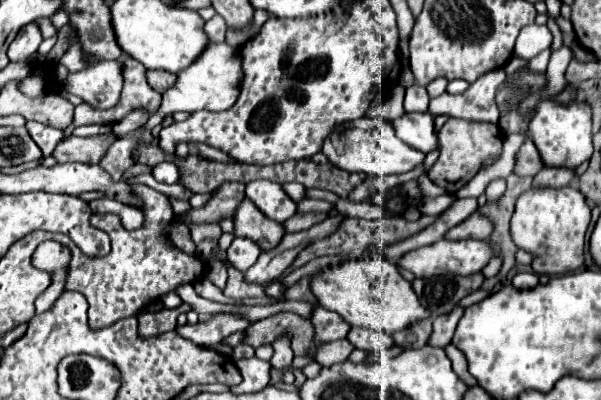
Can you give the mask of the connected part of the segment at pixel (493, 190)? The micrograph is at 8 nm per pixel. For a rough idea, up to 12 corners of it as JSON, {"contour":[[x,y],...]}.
{"contour":[[505,179],[490,182],[486,188],[488,202],[498,202],[506,190]]}

